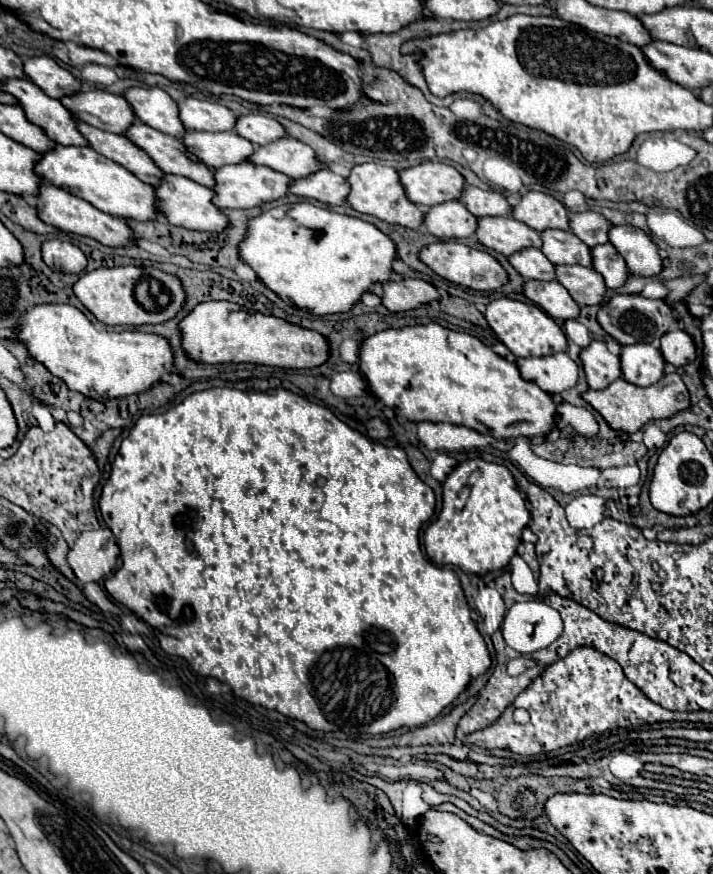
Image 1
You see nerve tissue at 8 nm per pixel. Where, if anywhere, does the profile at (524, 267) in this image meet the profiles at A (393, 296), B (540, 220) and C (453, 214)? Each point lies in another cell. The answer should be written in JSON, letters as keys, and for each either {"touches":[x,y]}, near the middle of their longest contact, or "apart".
{"A":"apart","B":"apart","C":"apart"}

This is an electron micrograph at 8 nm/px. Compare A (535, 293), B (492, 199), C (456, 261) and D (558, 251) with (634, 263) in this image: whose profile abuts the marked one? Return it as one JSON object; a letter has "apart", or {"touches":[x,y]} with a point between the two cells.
{"A":"apart","B":"apart","C":"apart","D":"apart"}

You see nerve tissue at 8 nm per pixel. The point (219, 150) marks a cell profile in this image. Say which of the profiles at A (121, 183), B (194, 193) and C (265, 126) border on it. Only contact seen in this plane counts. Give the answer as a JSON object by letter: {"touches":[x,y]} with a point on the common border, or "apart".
{"A":"apart","B":"apart","C":{"touches":[243,137]}}

